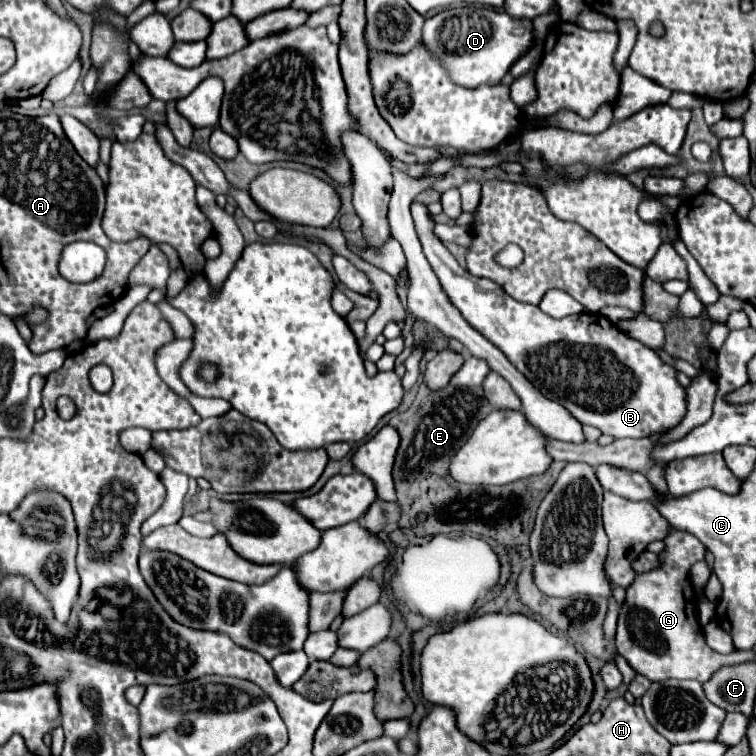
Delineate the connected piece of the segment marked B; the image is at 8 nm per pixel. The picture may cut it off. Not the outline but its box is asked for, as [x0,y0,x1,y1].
[410,202,686,438]

